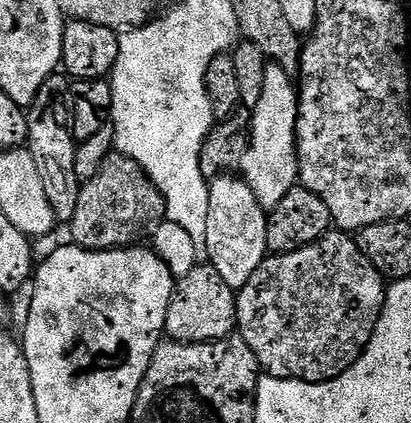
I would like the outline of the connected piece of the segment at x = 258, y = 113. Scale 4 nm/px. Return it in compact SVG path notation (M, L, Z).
M270 64L266 68L262 97L256 106L251 107L250 141L242 167L244 181L269 212L282 204L282 196L298 184L300 169L296 155L296 121L299 103L300 95L293 75L287 74L280 66Z

